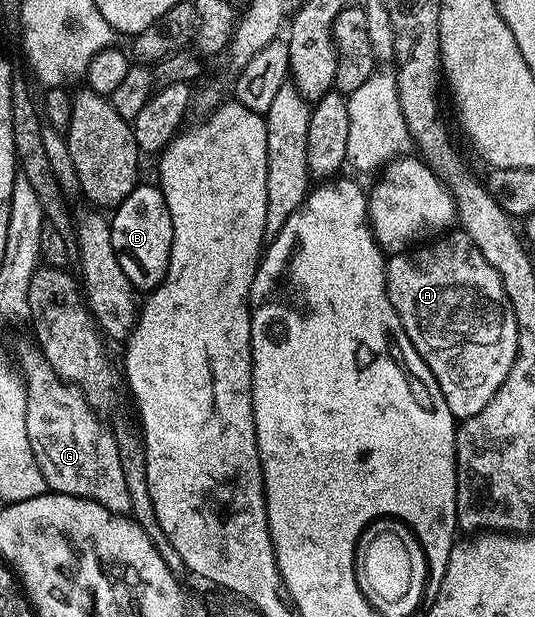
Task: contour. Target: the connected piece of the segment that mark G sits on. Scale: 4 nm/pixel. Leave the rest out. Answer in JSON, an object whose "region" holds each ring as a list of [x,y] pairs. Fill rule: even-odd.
{"region":[[[34,345],[27,346],[19,354],[19,362],[23,365],[21,378],[27,389],[27,435],[33,448],[33,456],[41,468],[47,481],[48,491],[56,494],[68,494],[78,498],[88,498],[105,508],[111,514],[130,515],[128,486],[125,485],[124,473],[121,472],[120,457],[117,444],[109,429],[95,413],[96,407],[88,401],[83,391],[70,382],[60,378],[59,373],[48,364],[42,351]]]}

